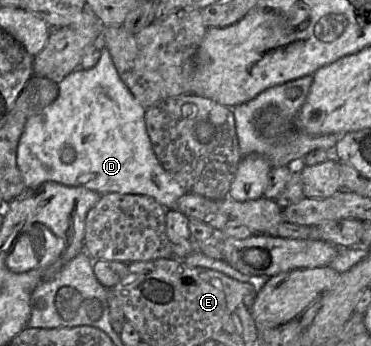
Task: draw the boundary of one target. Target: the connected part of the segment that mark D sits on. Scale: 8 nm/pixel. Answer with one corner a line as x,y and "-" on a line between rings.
103,47
100,60
94,67
78,68
58,84
56,100
27,121
18,143
17,166
27,188
36,188
51,181
84,187
100,194
145,195
167,210
176,209
179,198
187,191
157,159
145,124
146,109
120,78
109,50

